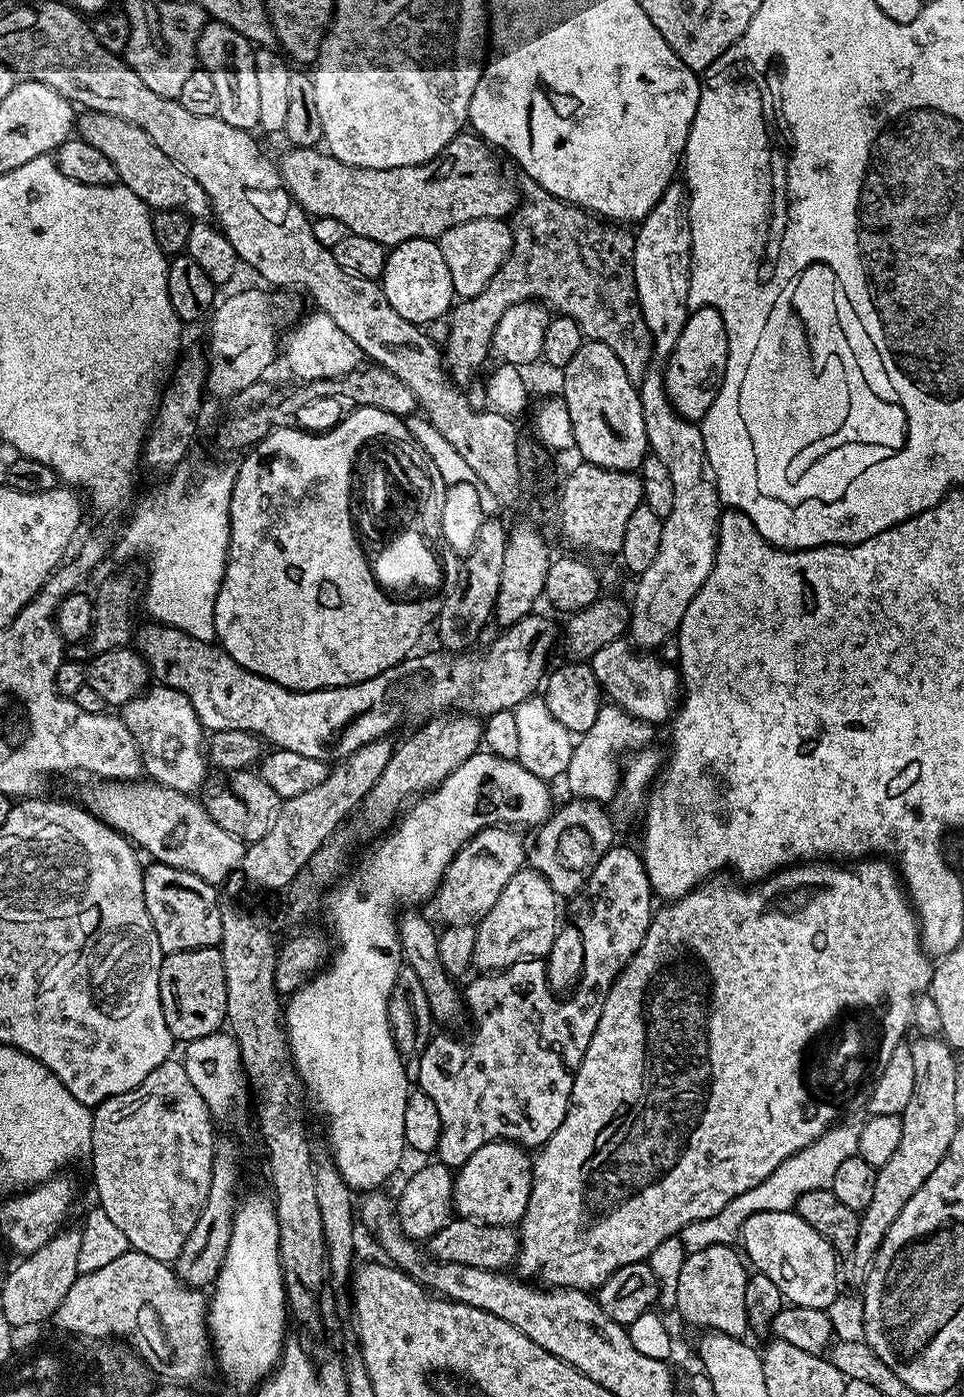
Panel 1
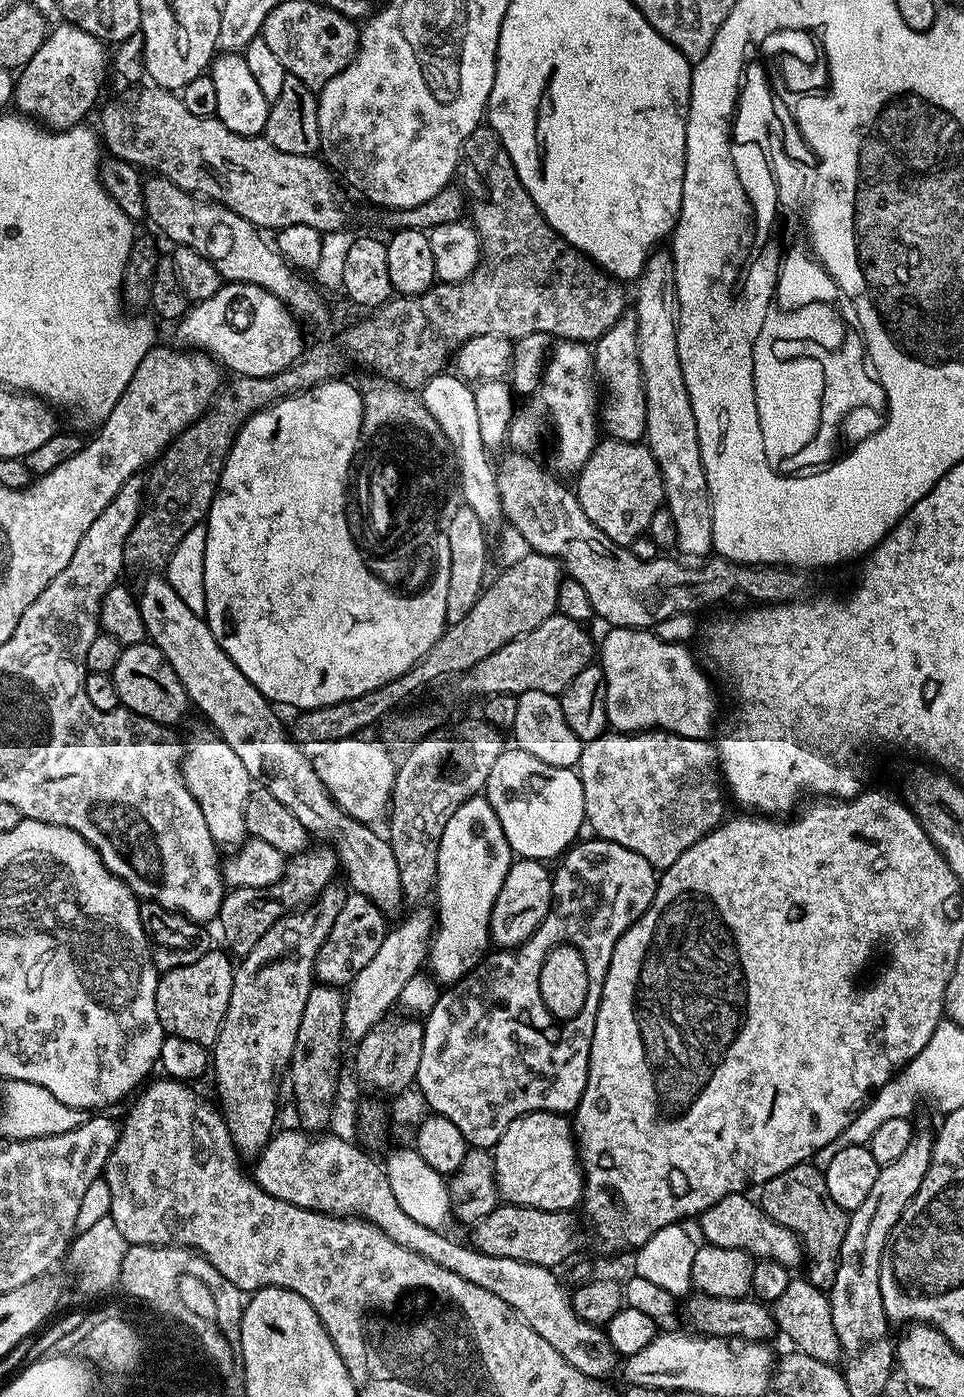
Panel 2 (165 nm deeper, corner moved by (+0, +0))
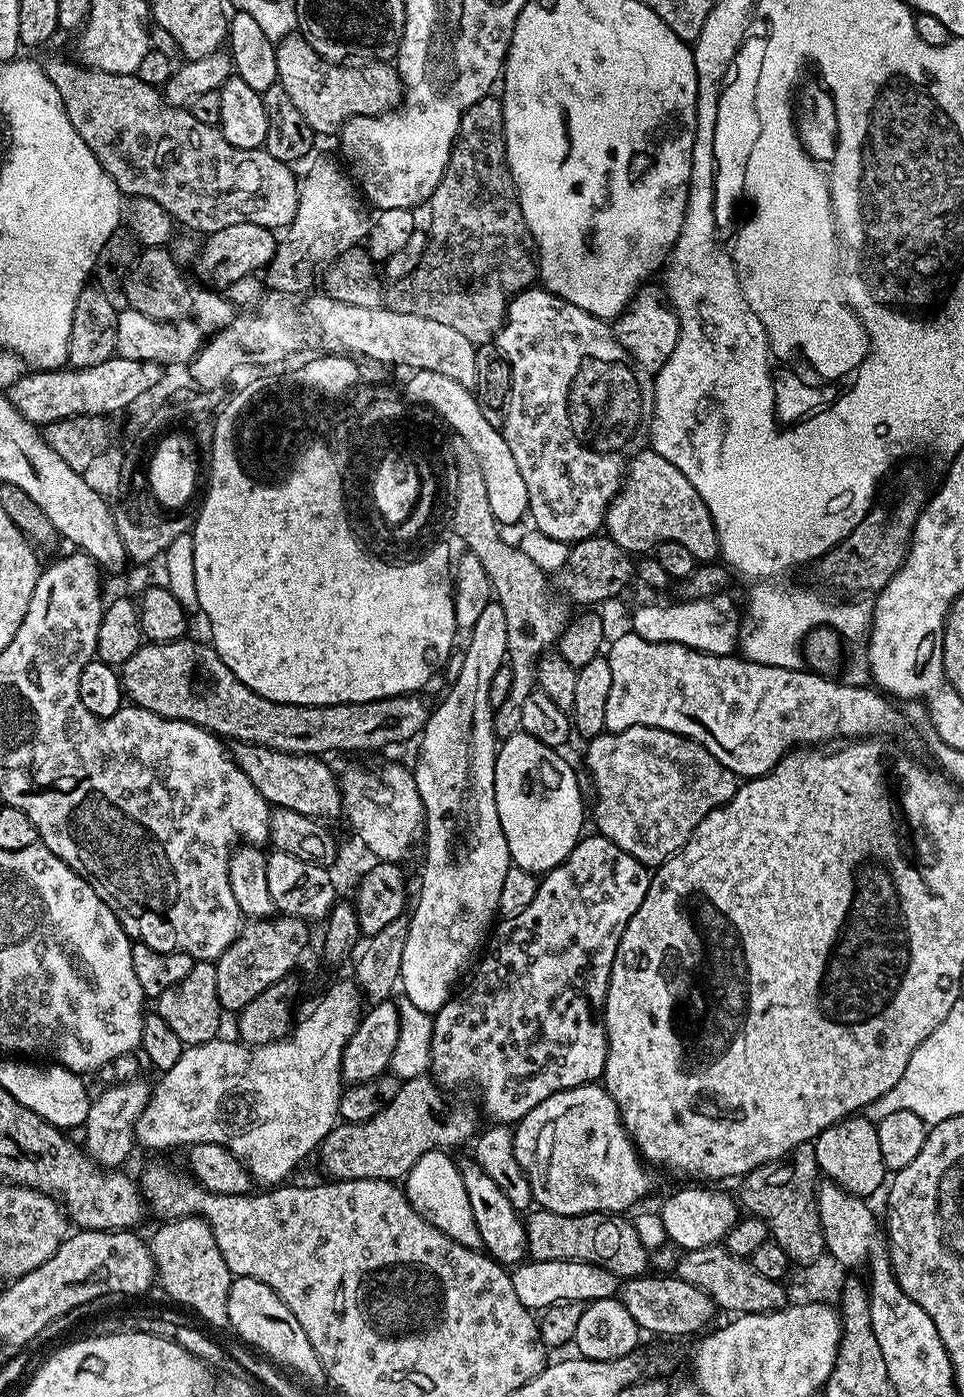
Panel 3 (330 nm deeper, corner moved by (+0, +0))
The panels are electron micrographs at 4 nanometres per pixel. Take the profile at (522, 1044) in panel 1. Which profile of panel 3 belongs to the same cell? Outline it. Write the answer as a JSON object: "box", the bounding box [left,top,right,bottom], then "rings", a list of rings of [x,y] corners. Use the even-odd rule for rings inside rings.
{"box":[431,834,650,1126],"rings":[[[599,834],[591,835],[585,835],[580,839],[568,859],[558,867],[543,873],[542,879],[536,886],[534,902],[530,902],[530,906],[526,906],[526,910],[513,916],[505,916],[495,925],[490,939],[487,941],[486,951],[479,957],[480,965],[478,965],[479,960],[475,965],[477,968],[476,973],[472,976],[472,981],[464,989],[461,987],[446,1002],[446,1006],[442,1006],[434,1014],[431,1079],[445,1090],[460,1088],[463,1084],[473,1084],[477,1094],[480,1095],[481,1105],[479,1104],[479,1107],[482,1112],[482,1107],[484,1107],[485,1114],[492,1119],[489,1121],[500,1126],[515,1125],[523,1116],[530,1114],[530,1110],[534,1110],[534,1106],[538,1106],[538,1102],[546,1102],[546,1098],[550,1098],[550,1094],[558,1094],[562,1090],[570,1090],[574,1086],[591,1084],[599,1081],[604,1074],[604,1063],[608,1053],[608,1033],[604,1030],[604,1003],[608,993],[610,970],[614,966],[614,954],[618,950],[618,942],[622,938],[630,918],[634,918],[634,910],[638,910],[638,906],[642,906],[642,898],[646,898],[650,872],[645,865],[638,863],[633,856],[626,854],[626,850],[622,850],[614,842],[610,842]]]}

